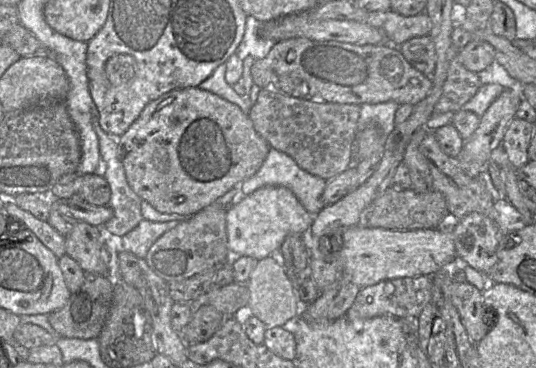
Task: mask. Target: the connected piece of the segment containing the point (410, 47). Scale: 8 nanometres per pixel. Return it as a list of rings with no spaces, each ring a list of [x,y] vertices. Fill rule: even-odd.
[[[426,35],[411,38],[399,45],[398,49],[418,71],[428,76],[433,74],[437,56],[435,44],[431,37]]]

